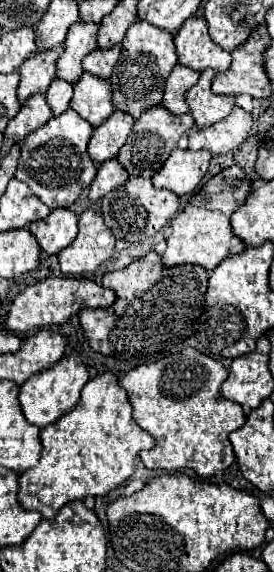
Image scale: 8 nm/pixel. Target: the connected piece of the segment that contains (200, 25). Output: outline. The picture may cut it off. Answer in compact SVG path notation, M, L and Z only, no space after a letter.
M188 18L182 24L182 30L174 36L174 46L178 54L178 64L188 66L196 72L202 72L206 68L224 72L226 68L230 68L230 54L218 50L218 46L210 42L204 18Z

